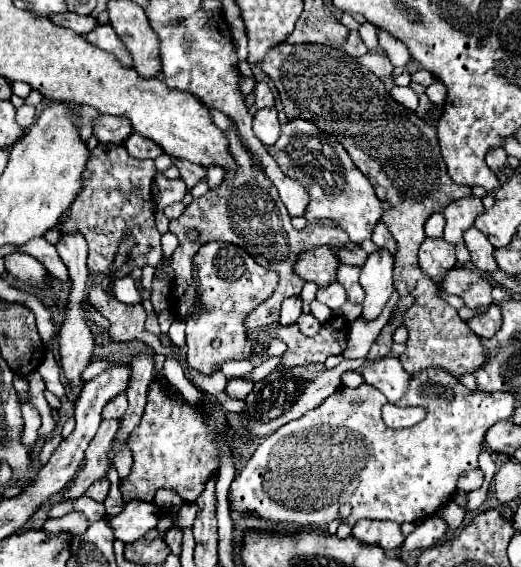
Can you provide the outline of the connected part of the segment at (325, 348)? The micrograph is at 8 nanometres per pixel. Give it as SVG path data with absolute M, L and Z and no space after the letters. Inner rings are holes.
M329 320L319 336L303 336L297 324L283 326L279 323L271 324L261 330L254 346L254 353L266 355L266 348L273 338L281 338L289 350L287 350L287 366L299 366L299 364L311 364L311 362L325 362L333 354L341 354L347 348L347 332L333 330L331 324L337 320Z

